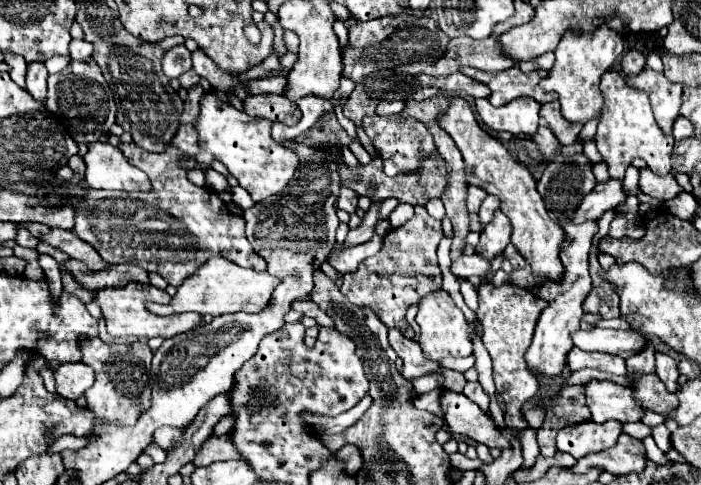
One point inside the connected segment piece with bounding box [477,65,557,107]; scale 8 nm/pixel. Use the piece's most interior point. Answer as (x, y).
(505, 85)

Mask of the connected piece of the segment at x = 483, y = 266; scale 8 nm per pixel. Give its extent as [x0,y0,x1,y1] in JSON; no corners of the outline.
[451,255,489,279]

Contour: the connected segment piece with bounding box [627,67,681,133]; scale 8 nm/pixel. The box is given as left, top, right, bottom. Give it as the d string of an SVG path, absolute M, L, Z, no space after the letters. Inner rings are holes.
M645 67L643 73L629 77L627 83L649 95L655 121L659 123L663 133L671 133L673 121L677 119L681 107L681 83L673 83L663 73L649 67Z

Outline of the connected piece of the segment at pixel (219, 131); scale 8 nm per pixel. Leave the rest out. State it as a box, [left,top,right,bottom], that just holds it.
[195,93,299,203]

